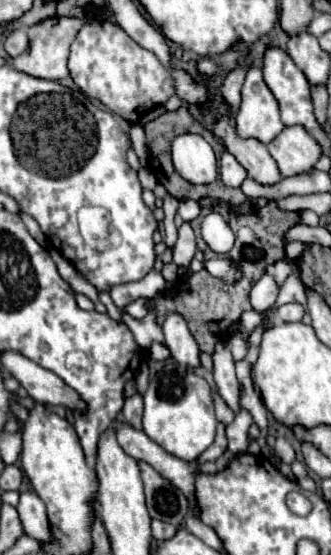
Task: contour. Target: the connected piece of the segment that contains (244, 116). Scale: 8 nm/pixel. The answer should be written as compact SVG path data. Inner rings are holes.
M251 66L243 84L243 102L235 116L237 134L241 138L257 138L263 144L275 140L285 124L279 118L279 106L271 90L265 86L261 68Z

